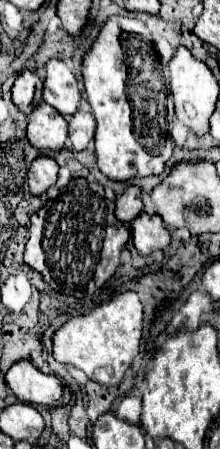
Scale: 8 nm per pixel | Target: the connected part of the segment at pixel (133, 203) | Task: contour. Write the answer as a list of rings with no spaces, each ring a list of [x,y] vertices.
[[[127,185],[125,191],[115,199],[115,217],[129,225],[139,211],[143,211],[141,189],[137,185]]]

